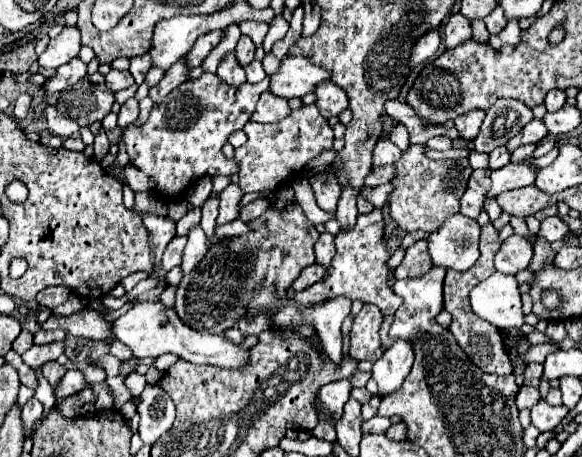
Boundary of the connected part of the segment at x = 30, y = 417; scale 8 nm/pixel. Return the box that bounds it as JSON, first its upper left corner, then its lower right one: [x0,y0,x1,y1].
[22,398,42,436]

